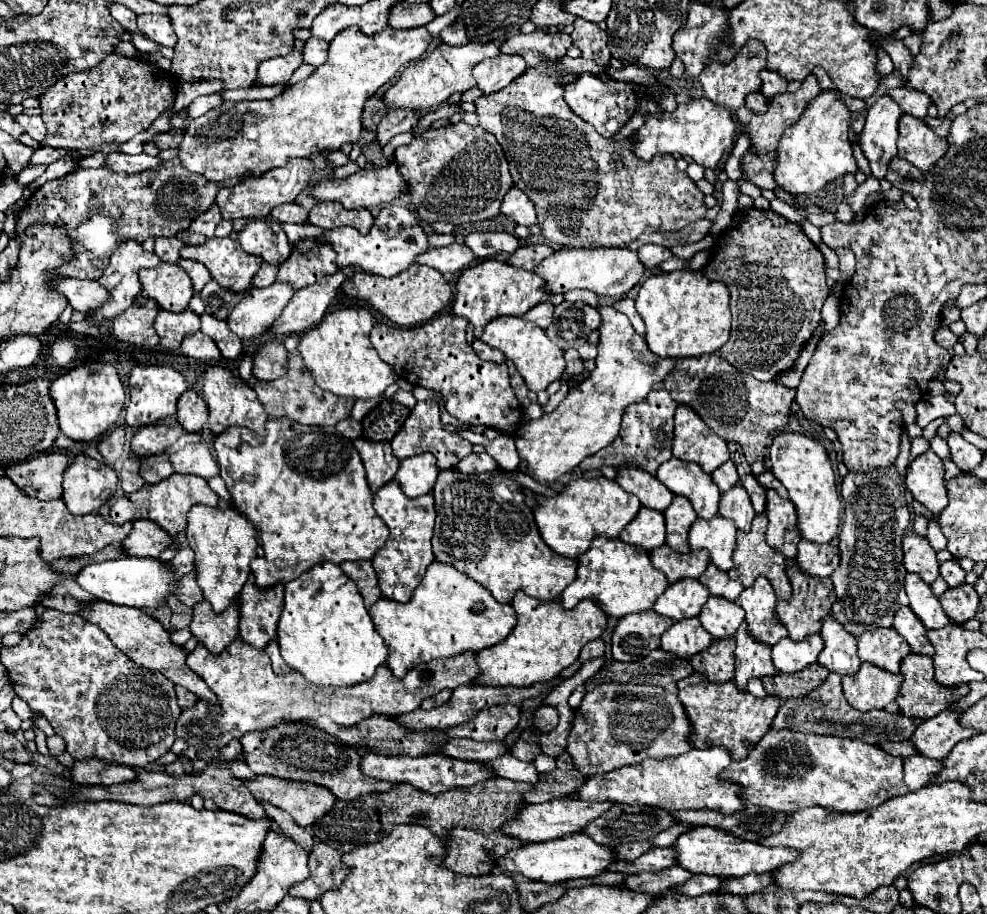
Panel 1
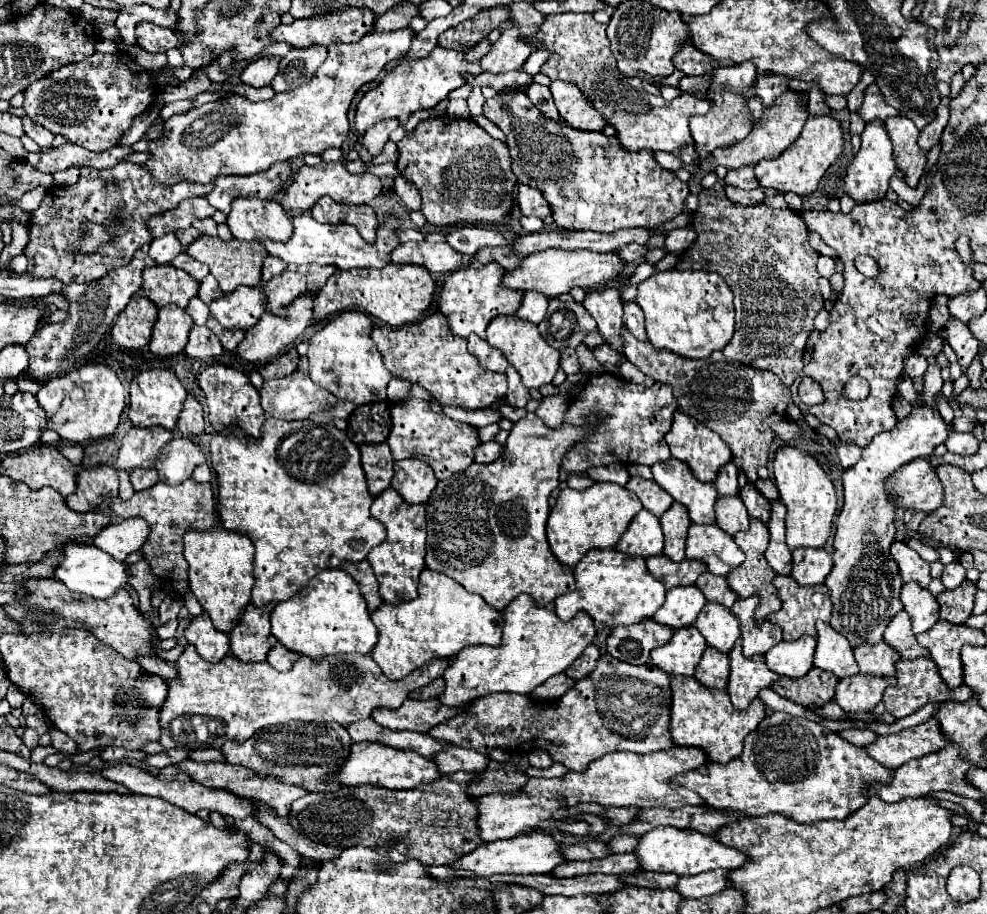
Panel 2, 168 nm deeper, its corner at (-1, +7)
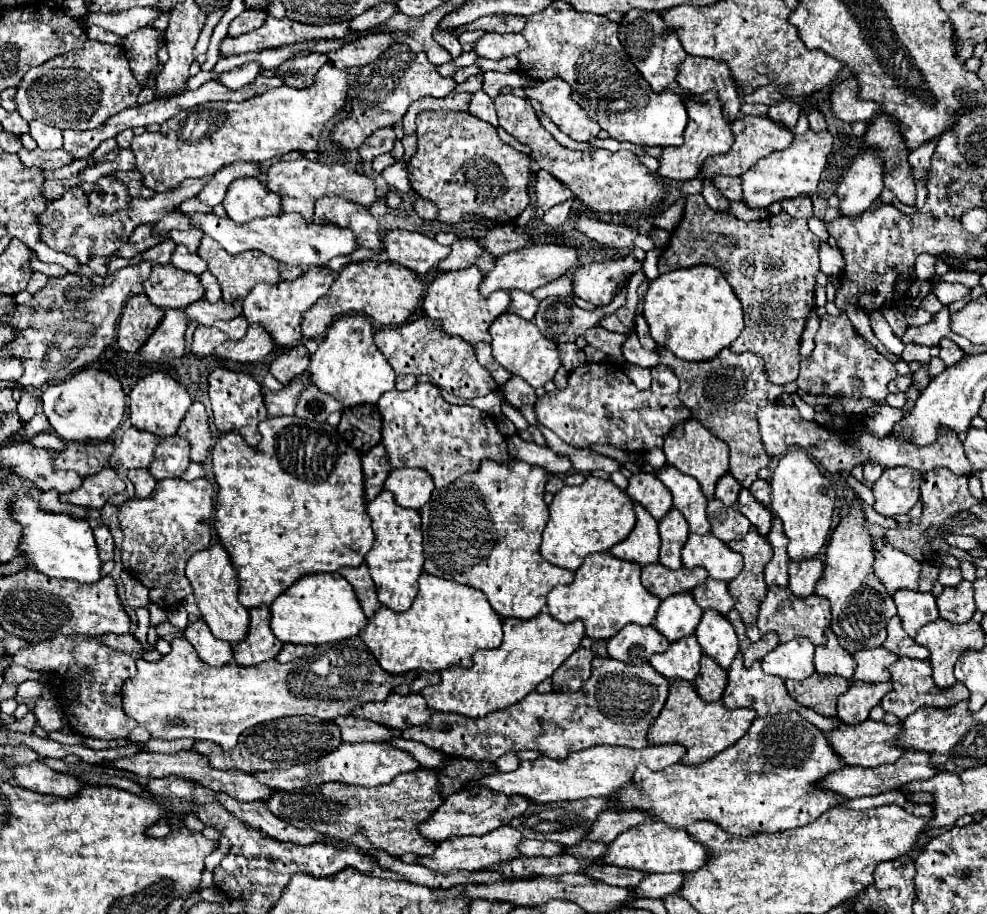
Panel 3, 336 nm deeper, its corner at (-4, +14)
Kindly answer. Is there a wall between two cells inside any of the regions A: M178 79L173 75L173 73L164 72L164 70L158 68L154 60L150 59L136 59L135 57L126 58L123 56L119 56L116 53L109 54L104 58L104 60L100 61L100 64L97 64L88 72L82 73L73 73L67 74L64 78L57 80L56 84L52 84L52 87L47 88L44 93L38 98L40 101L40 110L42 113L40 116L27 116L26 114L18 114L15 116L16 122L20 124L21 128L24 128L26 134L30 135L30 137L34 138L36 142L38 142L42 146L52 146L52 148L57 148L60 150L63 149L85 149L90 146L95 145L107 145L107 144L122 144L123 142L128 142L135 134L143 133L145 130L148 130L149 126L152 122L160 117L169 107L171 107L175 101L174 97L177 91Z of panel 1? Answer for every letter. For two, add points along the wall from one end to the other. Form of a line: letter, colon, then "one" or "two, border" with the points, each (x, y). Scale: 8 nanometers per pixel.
A: two, border (40, 116), (39, 118), (46, 130), (42, 145)

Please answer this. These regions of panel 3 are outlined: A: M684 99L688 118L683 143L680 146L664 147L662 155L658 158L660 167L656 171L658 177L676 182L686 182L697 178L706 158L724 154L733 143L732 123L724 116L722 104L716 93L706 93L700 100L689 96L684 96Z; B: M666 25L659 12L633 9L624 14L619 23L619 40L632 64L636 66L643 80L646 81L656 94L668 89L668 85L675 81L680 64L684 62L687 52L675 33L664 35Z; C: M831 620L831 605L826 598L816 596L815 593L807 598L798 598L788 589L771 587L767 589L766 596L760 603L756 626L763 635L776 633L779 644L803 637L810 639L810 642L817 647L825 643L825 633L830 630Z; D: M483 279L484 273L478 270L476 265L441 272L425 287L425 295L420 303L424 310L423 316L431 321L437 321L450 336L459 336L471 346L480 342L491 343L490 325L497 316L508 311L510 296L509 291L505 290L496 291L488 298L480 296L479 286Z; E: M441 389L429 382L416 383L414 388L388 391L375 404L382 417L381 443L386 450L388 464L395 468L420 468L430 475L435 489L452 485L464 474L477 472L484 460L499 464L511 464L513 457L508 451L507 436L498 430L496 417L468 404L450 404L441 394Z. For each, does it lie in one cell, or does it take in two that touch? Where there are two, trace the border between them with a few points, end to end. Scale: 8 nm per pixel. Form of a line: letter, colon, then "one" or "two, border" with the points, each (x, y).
A: one
B: one
C: one
D: one
E: one

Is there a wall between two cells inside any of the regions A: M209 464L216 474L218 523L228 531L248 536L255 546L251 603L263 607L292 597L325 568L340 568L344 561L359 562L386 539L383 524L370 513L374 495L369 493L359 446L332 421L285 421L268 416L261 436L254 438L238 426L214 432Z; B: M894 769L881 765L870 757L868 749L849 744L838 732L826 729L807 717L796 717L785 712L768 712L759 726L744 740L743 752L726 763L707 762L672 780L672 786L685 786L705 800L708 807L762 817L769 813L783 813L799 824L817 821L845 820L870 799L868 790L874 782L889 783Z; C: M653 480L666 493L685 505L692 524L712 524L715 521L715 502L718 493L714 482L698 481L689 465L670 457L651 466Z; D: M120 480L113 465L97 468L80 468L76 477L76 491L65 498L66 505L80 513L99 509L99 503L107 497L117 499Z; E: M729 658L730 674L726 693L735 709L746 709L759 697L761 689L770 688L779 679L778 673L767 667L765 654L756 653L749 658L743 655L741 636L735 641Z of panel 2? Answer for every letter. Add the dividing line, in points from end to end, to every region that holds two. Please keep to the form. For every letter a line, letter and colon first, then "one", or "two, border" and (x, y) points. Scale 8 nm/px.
A: one
B: one
C: one
D: one
E: one

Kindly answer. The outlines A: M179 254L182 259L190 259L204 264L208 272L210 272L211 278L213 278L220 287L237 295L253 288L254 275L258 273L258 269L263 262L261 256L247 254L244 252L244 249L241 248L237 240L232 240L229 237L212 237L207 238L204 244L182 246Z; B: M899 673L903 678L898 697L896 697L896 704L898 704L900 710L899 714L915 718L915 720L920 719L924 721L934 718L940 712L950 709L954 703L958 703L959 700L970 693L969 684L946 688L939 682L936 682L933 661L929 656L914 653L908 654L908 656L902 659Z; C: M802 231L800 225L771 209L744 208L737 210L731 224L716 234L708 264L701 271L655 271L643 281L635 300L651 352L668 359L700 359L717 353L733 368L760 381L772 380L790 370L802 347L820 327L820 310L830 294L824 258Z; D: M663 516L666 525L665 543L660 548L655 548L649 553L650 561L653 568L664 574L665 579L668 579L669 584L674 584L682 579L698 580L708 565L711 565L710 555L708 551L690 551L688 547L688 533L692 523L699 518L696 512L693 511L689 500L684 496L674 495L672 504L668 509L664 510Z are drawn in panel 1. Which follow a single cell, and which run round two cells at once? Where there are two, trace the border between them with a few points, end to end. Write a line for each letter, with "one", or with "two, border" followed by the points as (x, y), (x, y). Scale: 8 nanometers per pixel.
A: one
B: one
C: two, border (701, 271), (703, 275), (710, 279), (722, 282), (729, 292), (730, 333), (717, 352)
D: two, border (664, 543), (675, 551), (682, 553), (689, 551)

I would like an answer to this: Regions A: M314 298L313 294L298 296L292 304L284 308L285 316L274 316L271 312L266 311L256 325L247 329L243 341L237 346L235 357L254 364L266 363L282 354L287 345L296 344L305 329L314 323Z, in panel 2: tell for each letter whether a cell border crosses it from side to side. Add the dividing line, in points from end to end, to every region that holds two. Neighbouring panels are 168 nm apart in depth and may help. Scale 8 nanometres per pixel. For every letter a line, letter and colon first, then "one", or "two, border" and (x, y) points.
A: one

